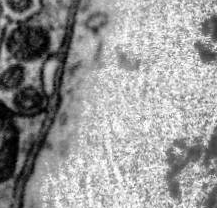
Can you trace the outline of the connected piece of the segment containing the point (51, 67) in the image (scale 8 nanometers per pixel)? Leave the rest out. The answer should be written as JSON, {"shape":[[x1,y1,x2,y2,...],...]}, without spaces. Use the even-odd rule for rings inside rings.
{"shape":[[51,57,51,59,45,63,45,69,43,69,43,89,45,89,45,95,47,95,47,97,51,97,53,91,55,91,55,77,57,77,59,67,61,67,59,57]]}

